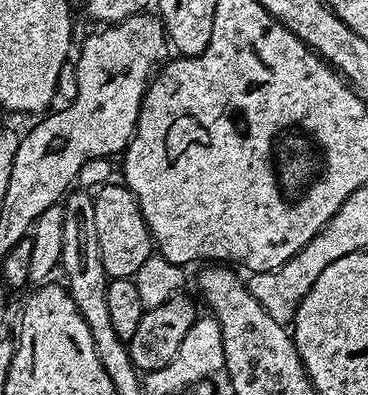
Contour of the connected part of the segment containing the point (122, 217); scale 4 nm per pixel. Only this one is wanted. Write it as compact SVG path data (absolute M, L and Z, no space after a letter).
M121 182L106 183L92 195L96 209L96 241L100 241L100 261L104 261L104 269L110 279L133 279L134 274L148 261L155 250L154 239L150 235L148 225L144 221L144 213L136 201L136 197Z

